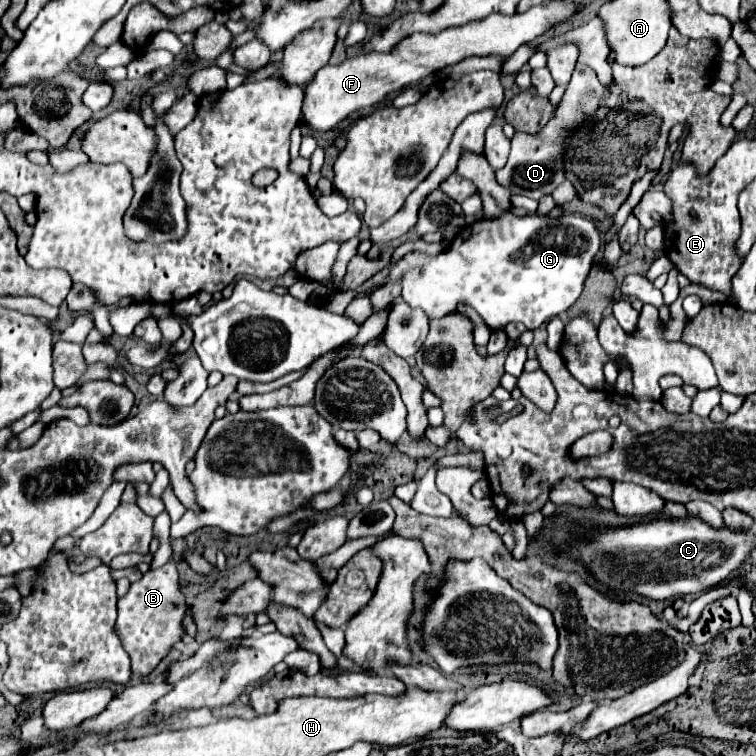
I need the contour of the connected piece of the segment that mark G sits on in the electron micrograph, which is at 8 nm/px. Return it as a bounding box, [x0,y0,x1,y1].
[365,213,599,331]

